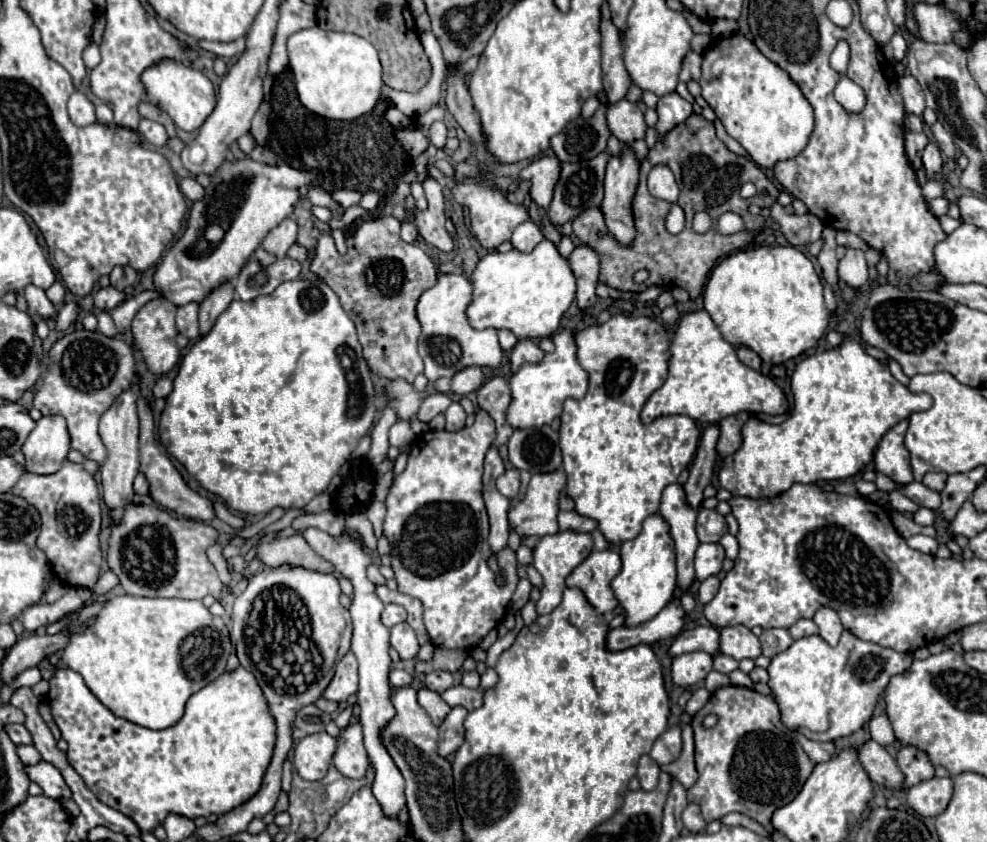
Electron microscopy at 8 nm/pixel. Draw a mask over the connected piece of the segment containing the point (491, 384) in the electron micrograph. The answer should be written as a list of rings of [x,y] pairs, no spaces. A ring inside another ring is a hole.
[[[495,376],[487,380],[475,394],[477,394],[477,406],[495,420],[495,426],[497,426],[495,444],[507,444],[509,436],[513,434],[513,430],[505,422],[505,410],[511,402],[511,390],[507,380],[501,376]]]

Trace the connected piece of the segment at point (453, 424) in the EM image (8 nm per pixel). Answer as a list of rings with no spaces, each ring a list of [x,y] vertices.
[[[451,402],[451,406],[445,412],[445,420],[447,420],[445,428],[449,432],[457,432],[457,430],[461,430],[465,426],[465,418],[467,418],[467,414],[461,408],[461,404],[459,402]]]

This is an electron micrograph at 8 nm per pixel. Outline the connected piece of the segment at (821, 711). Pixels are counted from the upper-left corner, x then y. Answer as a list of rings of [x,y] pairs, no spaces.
[[[843,630],[837,646],[829,646],[821,636],[795,640],[769,664],[769,686],[781,708],[783,724],[799,730],[809,740],[837,740],[857,732],[869,722],[875,702],[891,676],[911,666],[911,652],[897,652],[873,642],[865,642]]]

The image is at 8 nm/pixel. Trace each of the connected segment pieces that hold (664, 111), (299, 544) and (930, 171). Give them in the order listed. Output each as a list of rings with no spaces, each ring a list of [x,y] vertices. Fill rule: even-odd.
[[[671,92],[659,98],[657,114],[659,114],[659,122],[655,130],[659,136],[663,136],[673,126],[685,122],[693,114],[693,106],[685,98],[681,98],[677,92]]]
[[[301,534],[261,544],[257,558],[261,558],[261,562],[269,568],[275,568],[281,564],[295,564],[295,566],[303,566],[309,570],[333,572],[333,566],[329,562],[323,562],[323,558],[319,558],[311,550],[311,546],[305,542]]]
[[[935,144],[925,146],[925,150],[923,150],[923,168],[925,168],[929,178],[935,178],[937,174],[941,174],[943,158],[941,158],[941,152]]]

